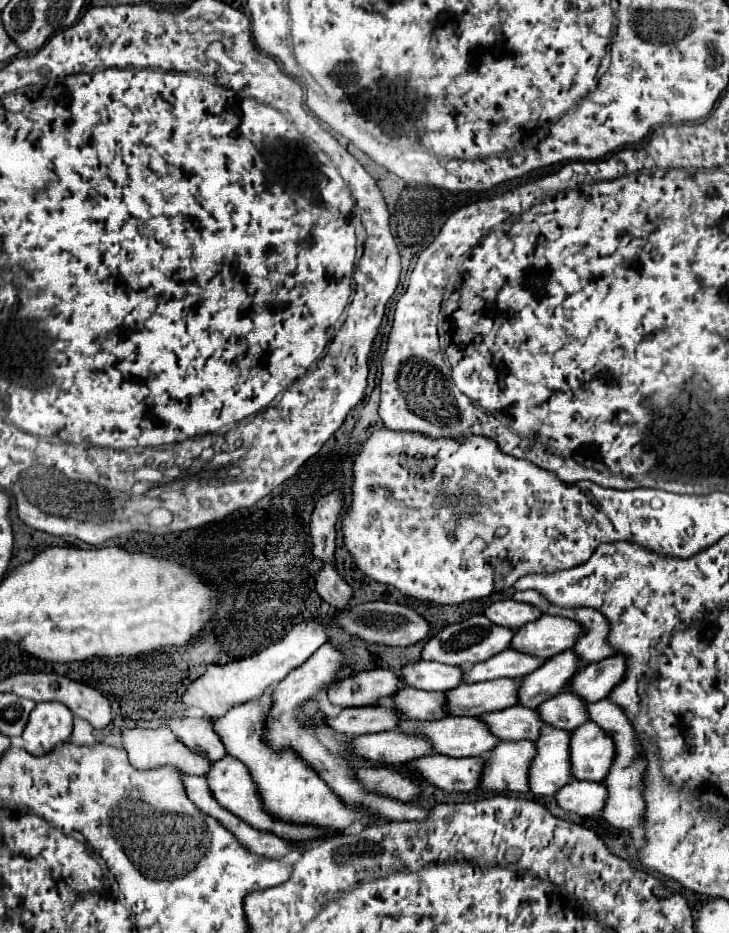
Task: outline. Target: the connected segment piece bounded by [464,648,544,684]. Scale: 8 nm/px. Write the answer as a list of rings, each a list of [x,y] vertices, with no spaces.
[[[512,648],[502,650],[500,654],[488,658],[486,662],[478,662],[472,668],[464,670],[464,682],[474,684],[482,680],[498,680],[498,678],[522,678],[536,670],[544,660],[528,654],[520,654]]]

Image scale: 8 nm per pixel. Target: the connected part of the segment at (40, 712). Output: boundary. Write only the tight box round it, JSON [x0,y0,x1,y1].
[22,702,74,756]

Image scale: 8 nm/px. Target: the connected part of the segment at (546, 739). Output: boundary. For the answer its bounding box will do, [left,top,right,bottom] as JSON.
[528,726,572,796]

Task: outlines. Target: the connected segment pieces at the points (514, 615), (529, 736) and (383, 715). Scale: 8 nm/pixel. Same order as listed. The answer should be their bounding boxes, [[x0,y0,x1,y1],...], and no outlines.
[[484,600,540,630],[478,706,544,742],[324,706,400,736]]

